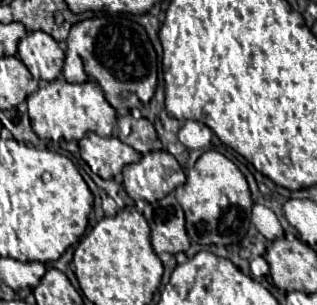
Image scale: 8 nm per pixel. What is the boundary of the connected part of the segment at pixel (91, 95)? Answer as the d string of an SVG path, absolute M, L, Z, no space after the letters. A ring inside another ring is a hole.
M64 78L42 82L38 92L34 92L26 102L28 102L32 130L44 140L52 140L52 142L58 142L62 138L80 140L86 132L96 132L98 136L112 136L116 128L116 110L106 102L96 82L72 84L66 82Z

